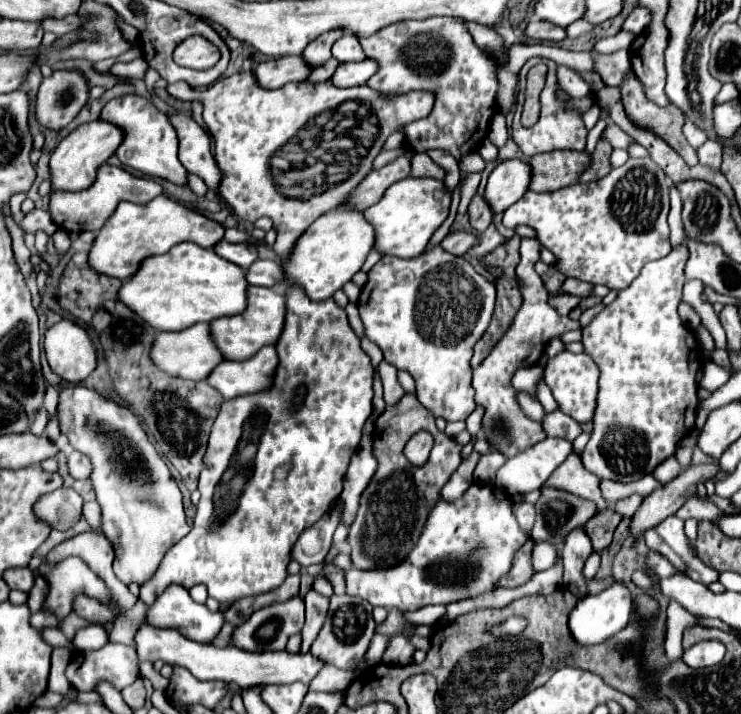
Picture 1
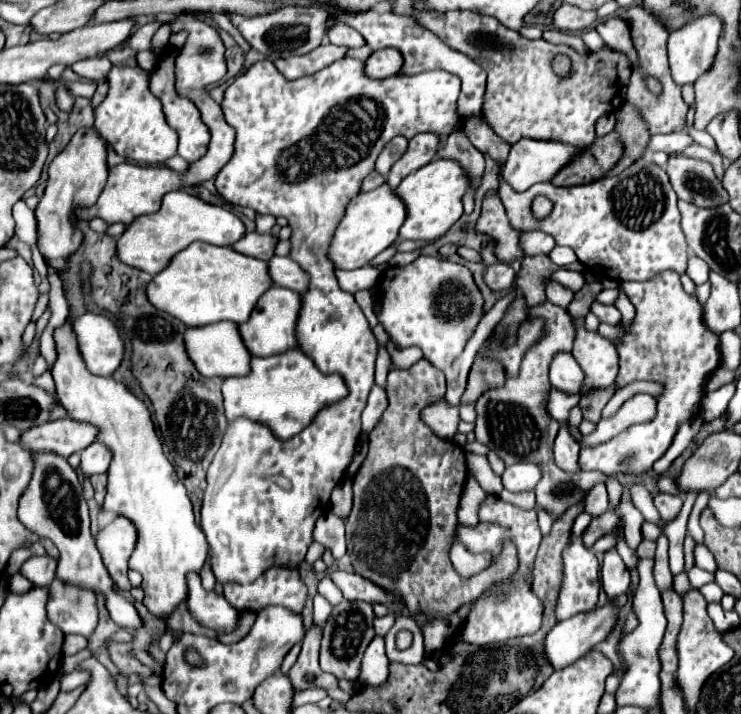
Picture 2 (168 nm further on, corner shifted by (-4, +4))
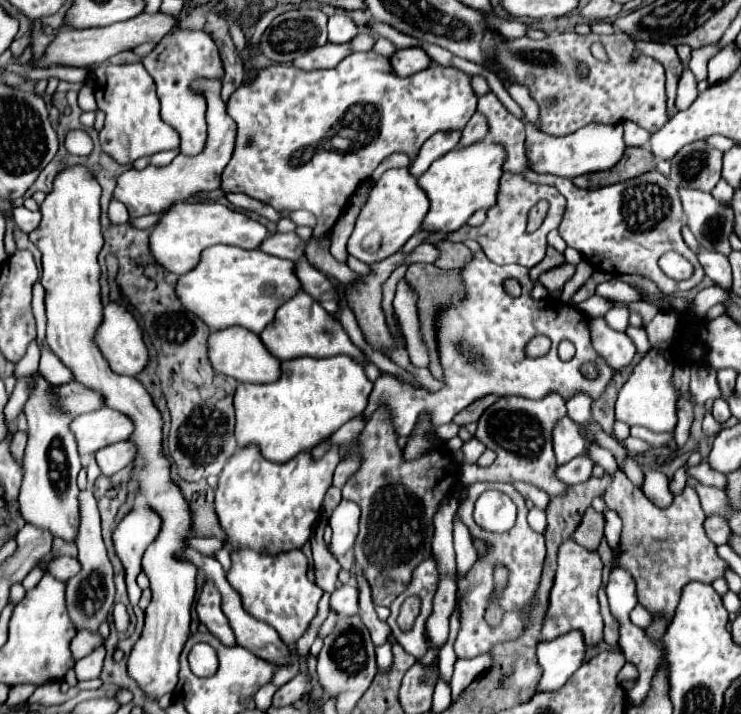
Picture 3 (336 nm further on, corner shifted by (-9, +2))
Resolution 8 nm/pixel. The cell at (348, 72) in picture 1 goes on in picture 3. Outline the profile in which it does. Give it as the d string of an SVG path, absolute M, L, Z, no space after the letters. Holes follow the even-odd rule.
M409 47L409 49L397 49L391 55L391 67L393 73L399 77L409 77L417 71L423 71L431 65L431 59L427 57L427 53L419 47Z

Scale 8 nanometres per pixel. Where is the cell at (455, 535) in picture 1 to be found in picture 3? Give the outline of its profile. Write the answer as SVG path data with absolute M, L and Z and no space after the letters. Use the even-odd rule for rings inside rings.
M341 585L339 589L335 589L335 593L331 595L331 609L335 609L337 613L345 613L345 615L355 615L357 607L357 587L353 585Z

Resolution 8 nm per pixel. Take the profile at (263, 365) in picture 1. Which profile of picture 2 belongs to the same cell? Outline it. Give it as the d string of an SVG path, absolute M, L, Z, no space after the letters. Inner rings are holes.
M290 349L286 353L272 355L272 357L254 357L252 359L252 373L248 377L224 379L222 393L224 393L224 407L226 407L226 419L228 421L244 417L244 419L250 419L254 423L268 427L276 439L288 441L294 435L298 435L300 431L304 431L314 421L318 411L322 411L328 405L342 401L348 395L348 387L346 387L340 373L326 375L300 349Z

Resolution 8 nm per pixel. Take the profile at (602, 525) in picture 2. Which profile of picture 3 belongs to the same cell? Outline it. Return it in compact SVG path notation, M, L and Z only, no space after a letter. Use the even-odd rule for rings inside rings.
M589 507L587 513L583 515L577 533L573 535L573 541L595 551L603 539L603 529L605 529L605 513L597 513L593 507Z

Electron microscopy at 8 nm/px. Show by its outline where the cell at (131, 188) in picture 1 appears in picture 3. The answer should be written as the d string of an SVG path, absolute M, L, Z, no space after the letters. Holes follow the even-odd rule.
M221 77L217 79L195 79L191 83L191 91L207 99L207 131L209 139L205 145L205 151L187 157L187 155L177 155L169 165L165 167L145 167L145 169L129 169L117 179L117 187L113 191L113 199L121 201L129 217L141 217L141 215L151 215L151 213L163 213L171 203L177 201L187 201L197 193L209 193L219 189L221 185L221 173L225 165L229 163L233 149L235 149L235 121L227 115L225 103L221 99Z

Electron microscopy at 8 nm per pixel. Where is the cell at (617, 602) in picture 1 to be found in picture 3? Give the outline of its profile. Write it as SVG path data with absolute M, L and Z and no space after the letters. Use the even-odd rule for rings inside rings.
M569 631L569 635L559 635L551 641L541 641L537 647L537 661L543 667L543 677L539 681L537 691L553 691L567 683L567 679L583 665L585 657L585 639L581 639L581 631Z

